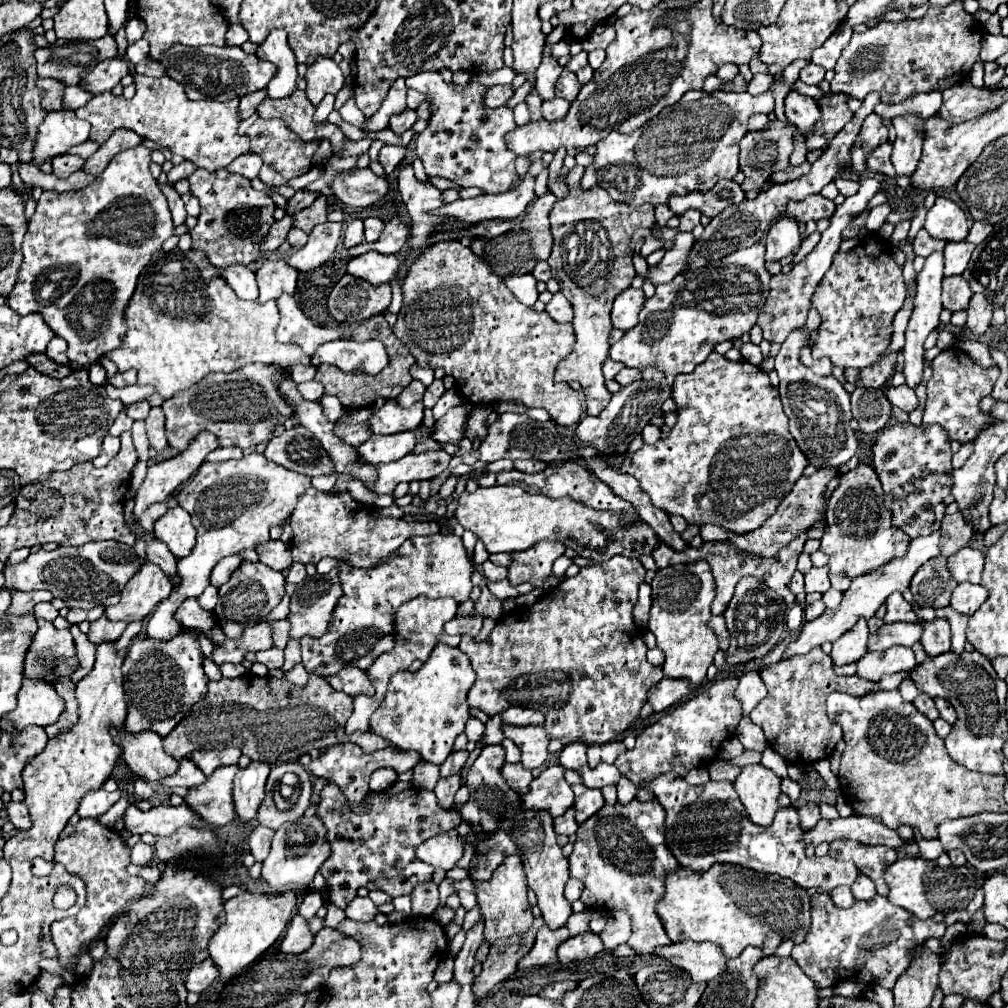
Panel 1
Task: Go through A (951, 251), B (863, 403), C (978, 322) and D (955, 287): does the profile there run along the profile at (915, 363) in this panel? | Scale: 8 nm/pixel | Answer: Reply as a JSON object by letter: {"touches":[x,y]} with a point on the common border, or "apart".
{"A":{"touches":[944,263]},"B":"apart","C":"apart","D":{"touches":[941,292]}}

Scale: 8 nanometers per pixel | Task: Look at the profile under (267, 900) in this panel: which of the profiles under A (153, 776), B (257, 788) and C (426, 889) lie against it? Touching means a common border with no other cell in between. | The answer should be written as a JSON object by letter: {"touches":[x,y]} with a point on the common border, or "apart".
{"A":"apart","B":"apart","C":"apart"}

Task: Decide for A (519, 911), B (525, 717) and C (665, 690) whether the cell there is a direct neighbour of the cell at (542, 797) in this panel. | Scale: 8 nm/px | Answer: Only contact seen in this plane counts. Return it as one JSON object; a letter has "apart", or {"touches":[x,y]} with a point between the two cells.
{"A":"apart","B":"apart","C":"apart"}

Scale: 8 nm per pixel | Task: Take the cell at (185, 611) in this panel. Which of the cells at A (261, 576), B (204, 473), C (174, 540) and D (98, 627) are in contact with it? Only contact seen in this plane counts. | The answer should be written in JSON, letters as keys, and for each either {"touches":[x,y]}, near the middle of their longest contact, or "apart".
{"A":{"touches":[219,624]},"B":{"touches":[189,627]},"C":"apart","D":"apart"}

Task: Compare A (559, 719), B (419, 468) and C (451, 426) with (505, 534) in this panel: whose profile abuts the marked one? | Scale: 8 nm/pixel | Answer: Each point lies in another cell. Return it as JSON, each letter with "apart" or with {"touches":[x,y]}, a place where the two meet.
{"A":{"touches":[616,555]},"B":"apart","C":"apart"}

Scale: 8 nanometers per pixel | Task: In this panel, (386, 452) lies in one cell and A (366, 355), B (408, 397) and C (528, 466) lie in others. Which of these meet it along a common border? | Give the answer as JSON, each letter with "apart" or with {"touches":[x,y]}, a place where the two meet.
{"A":"apart","B":"apart","C":"apart"}

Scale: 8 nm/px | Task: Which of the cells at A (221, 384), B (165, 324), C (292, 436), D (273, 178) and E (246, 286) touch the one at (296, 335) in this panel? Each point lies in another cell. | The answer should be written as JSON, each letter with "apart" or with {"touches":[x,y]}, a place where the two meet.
{"A":"apart","B":{"touches":[287,342]},"C":"apart","D":"apart","E":"apart"}

